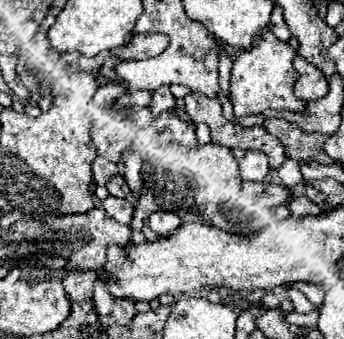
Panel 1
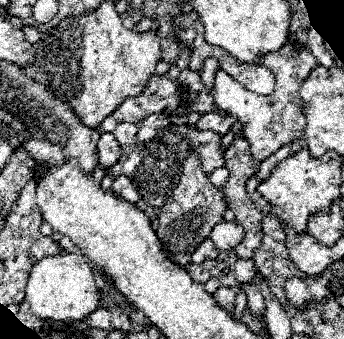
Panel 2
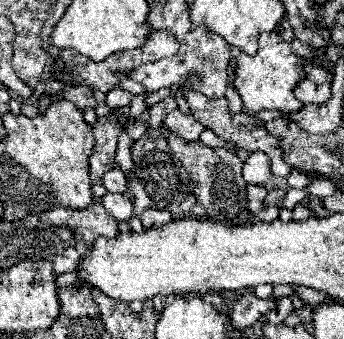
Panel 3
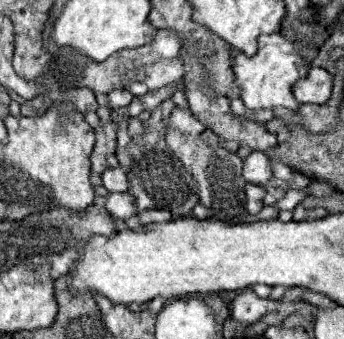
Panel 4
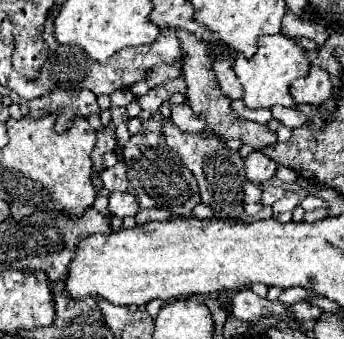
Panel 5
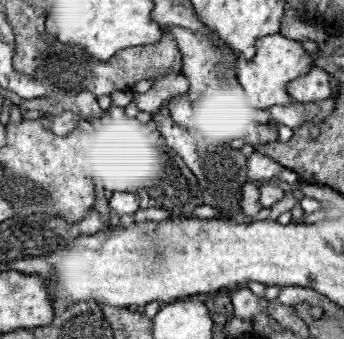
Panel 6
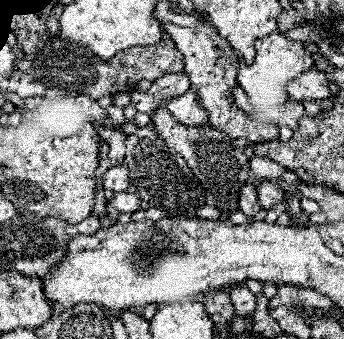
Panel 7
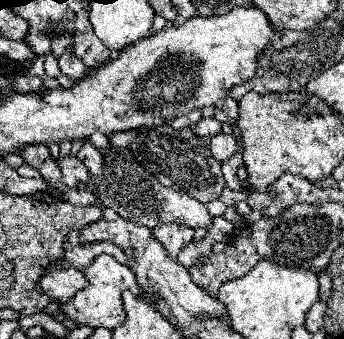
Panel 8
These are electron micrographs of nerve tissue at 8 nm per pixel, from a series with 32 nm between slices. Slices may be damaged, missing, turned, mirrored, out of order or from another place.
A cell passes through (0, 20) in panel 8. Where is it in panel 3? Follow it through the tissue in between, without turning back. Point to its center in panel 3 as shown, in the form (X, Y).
(289, 336)

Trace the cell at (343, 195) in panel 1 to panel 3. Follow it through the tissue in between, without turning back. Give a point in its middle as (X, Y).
(322, 188)

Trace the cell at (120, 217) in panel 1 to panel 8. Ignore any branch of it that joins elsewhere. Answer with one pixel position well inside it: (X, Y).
(205, 128)

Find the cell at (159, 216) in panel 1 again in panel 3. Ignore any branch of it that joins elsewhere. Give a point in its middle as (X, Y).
(153, 217)

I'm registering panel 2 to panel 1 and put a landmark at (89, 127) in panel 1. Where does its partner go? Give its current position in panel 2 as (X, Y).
(149, 73)

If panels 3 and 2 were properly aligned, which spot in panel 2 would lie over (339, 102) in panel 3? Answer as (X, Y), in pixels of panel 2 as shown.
(331, 255)

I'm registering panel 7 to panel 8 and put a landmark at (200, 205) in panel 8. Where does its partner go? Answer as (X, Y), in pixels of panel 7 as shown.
(154, 128)

